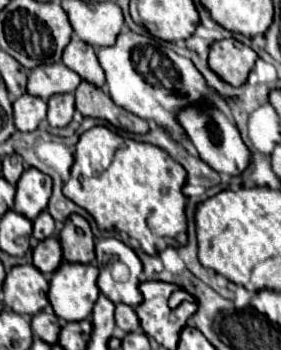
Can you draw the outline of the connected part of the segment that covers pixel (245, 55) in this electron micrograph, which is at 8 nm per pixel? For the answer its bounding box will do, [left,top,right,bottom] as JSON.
[210,39,258,87]

